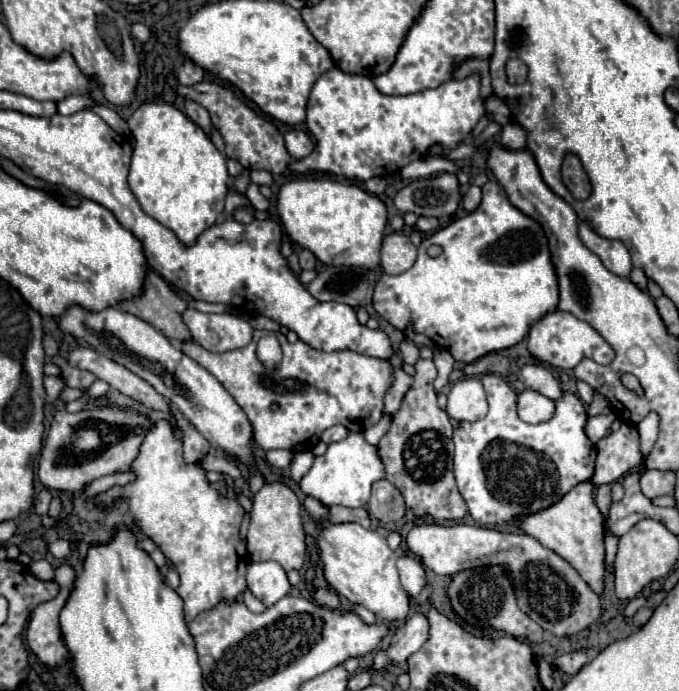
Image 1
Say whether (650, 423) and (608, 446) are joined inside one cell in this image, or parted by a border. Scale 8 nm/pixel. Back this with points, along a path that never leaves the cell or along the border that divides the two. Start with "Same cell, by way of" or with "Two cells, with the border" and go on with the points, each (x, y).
Two cells, with the border (636, 426), (637, 431), (640, 435), (641, 453), (643, 453), (644, 458)

